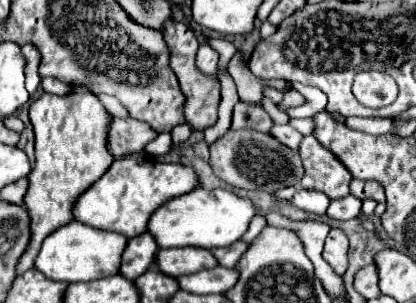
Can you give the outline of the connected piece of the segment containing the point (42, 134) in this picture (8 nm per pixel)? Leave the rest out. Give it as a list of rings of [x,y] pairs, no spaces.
[[[70,83],[70,93],[64,97],[44,93],[30,103],[28,115],[36,135],[36,163],[28,175],[30,187],[24,197],[32,217],[32,245],[20,259],[18,273],[34,267],[42,241],[58,227],[74,221],[72,205],[76,197],[96,183],[96,179],[100,179],[114,163],[114,155],[108,151],[112,115],[84,85]]]

